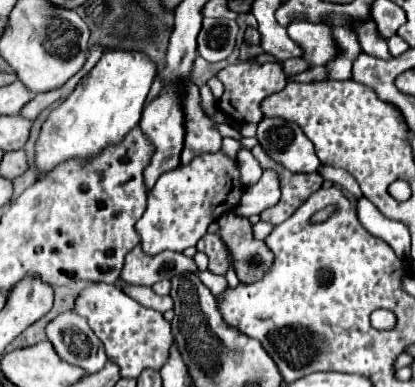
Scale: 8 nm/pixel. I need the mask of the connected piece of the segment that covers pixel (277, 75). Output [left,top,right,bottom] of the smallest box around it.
[218,62,286,122]

